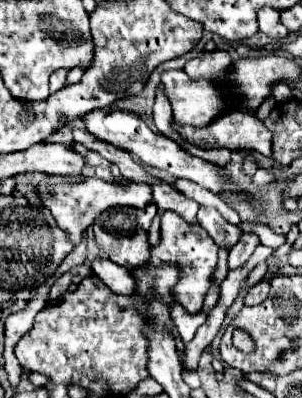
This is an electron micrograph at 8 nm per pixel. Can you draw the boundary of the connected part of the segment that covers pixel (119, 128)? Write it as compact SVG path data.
M107 106L107 108L99 108L99 110L89 112L89 116L83 116L83 120L85 120L87 130L89 130L95 138L99 138L99 140L103 140L103 142L109 142L109 144L113 144L113 146L117 146L117 148L121 148L121 150L127 150L129 154L133 154L133 156L135 156L139 162L143 162L145 166L153 166L153 168L157 168L157 170L165 170L165 172L173 174L175 178L193 180L193 182L197 182L199 186L211 190L211 192L217 194L217 196L221 196L225 202L233 202L235 198L241 198L241 200L249 202L257 212L265 212L263 202L261 202L255 194L241 190L239 184L233 182L231 178L225 178L221 166L217 166L217 164L213 164L213 162L207 162L207 160L203 160L203 158L199 158L199 156L189 154L189 152L183 150L175 140L171 140L171 138L167 138L167 136L163 136L163 134L151 132L151 130L147 128L147 124L145 124L139 116L135 116L135 114L131 114L131 112L121 112L119 108L113 108L113 106Z

